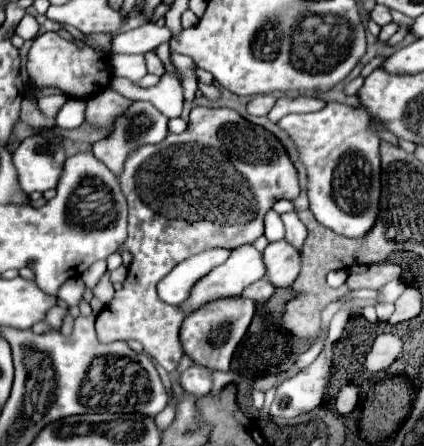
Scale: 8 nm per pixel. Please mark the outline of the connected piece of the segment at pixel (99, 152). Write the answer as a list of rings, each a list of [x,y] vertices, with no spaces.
[[[134,102],[128,110],[126,110],[126,114],[122,116],[122,118],[118,118],[118,122],[116,122],[116,130],[110,134],[110,136],[106,136],[104,140],[98,140],[94,146],[92,146],[92,152],[94,152],[94,156],[98,158],[98,160],[102,160],[112,172],[122,172],[122,164],[124,164],[124,160],[126,160],[126,156],[134,150],[134,148],[138,148],[138,146],[142,146],[142,144],[158,144],[160,140],[164,140],[166,138],[166,134],[168,134],[168,118],[160,112],[160,110],[156,110],[154,108],[154,104],[152,102]]]

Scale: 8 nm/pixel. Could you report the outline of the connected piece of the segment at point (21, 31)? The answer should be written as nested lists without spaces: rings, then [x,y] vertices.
[[[24,16],[16,28],[16,34],[24,40],[32,40],[38,34],[38,22],[34,16]]]

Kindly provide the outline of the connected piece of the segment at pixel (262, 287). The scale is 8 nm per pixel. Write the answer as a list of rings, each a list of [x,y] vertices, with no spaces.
[[[266,278],[250,284],[250,286],[242,292],[242,296],[246,296],[248,300],[254,300],[254,302],[266,302],[272,294],[274,294],[274,286],[272,286]]]

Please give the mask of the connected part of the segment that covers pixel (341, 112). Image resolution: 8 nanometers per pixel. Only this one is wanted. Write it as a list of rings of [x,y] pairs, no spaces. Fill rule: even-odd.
[[[330,102],[320,112],[288,114],[278,122],[294,140],[308,170],[308,198],[316,220],[346,238],[362,238],[380,212],[380,140],[362,108]]]

